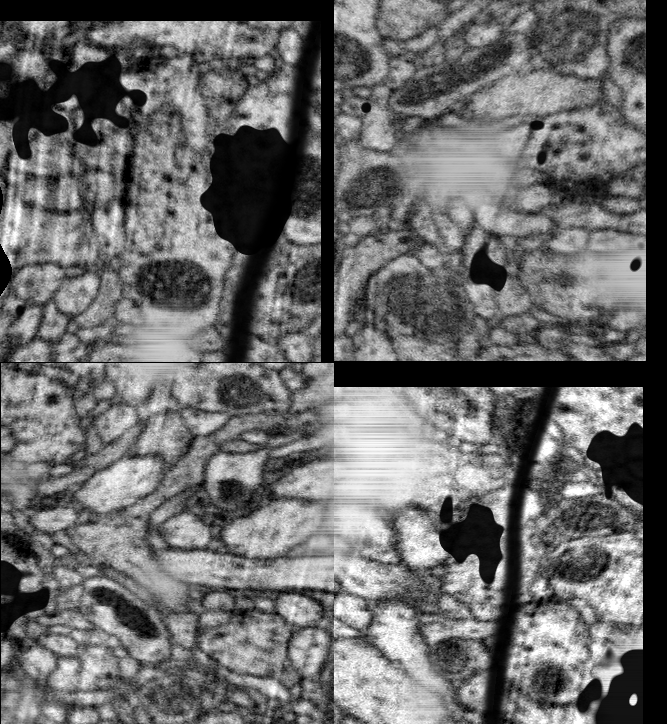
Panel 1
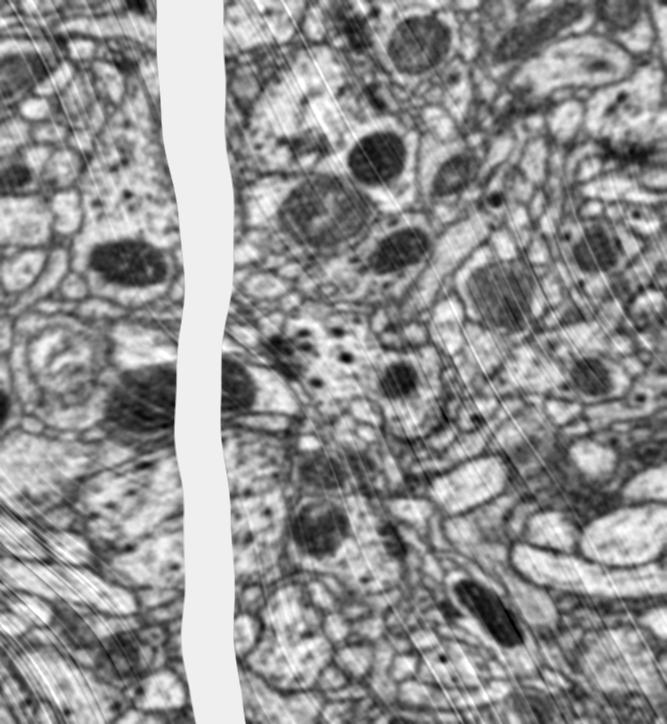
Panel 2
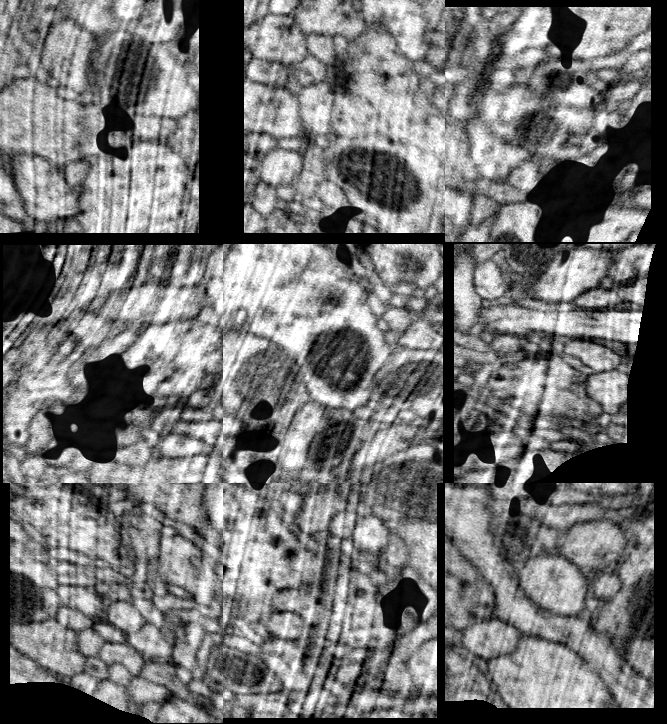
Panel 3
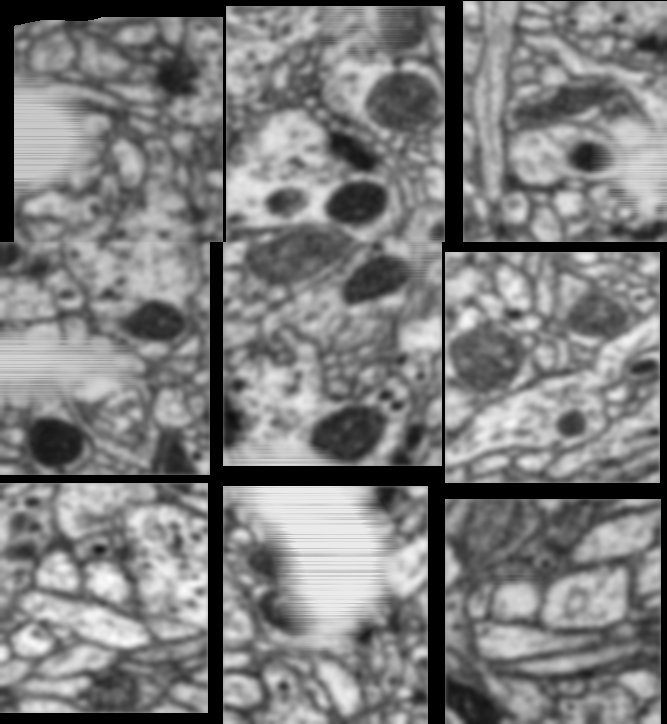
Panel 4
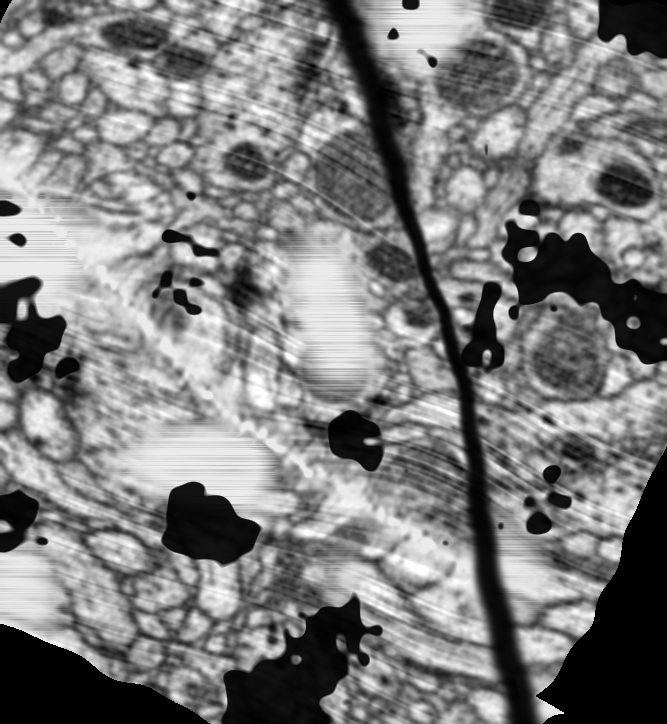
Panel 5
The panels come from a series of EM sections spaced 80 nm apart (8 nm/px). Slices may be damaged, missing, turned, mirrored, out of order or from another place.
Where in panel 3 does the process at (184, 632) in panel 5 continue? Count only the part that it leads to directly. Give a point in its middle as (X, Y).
(86, 601)

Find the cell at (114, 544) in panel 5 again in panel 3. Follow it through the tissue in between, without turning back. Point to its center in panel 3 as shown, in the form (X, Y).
(595, 546)

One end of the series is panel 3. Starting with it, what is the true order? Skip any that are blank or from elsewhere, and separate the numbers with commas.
3, 1, 2, 4, 5

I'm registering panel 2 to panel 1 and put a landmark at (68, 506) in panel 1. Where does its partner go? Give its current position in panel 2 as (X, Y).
(434, 494)

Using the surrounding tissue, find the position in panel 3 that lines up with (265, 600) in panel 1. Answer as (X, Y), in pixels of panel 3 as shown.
(553, 346)

